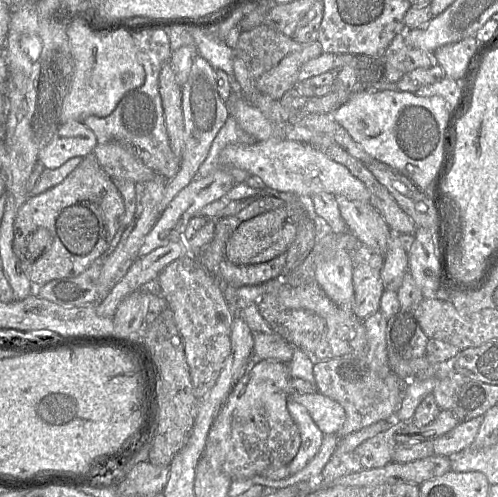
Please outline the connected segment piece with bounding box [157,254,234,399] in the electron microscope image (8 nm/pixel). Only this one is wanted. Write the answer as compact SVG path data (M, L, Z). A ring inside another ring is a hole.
M190 254L166 266L158 275L157 282L158 293L172 310L177 329L183 337L194 395L200 399L214 386L230 354L234 314L217 285L217 278Z

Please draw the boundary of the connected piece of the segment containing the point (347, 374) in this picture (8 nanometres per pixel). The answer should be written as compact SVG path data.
M380 310L364 319L367 336L364 353L348 354L314 364L313 374L318 392L335 400L345 409L346 420L336 434L339 438L378 421L395 417L401 406L403 390L389 390L378 376L379 369L389 365L386 344L387 321Z

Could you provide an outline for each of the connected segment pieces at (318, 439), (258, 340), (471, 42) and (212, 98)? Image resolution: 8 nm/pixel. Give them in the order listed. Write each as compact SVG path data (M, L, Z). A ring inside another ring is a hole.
M288 400L287 409L299 429L301 438L299 450L288 464L290 474L294 474L302 470L318 453L325 435L301 404Z
M276 332L253 333L253 340L251 363L265 359L289 363L293 357L294 347Z
M476 36L465 38L459 42L439 47L433 52L436 62L443 68L446 77L463 80L468 73L473 55L482 42Z
M201 55L195 59L188 79L181 87L181 93L185 148L178 173L167 181L162 201L158 207L159 215L175 196L197 177L199 167L205 161L213 140L230 116L228 105L218 93L215 69Z

